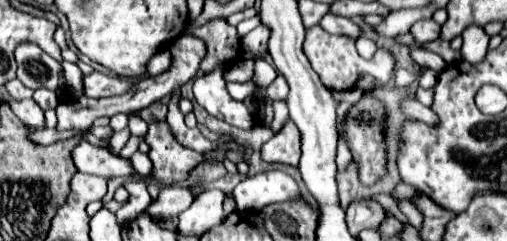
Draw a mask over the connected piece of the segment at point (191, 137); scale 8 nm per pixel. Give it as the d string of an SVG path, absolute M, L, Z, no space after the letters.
M176 89L174 91L174 97L172 97L172 101L170 101L170 105L168 105L168 125L170 125L170 131L172 131L172 135L184 145L184 147L190 147L190 149L194 149L194 151L198 151L198 153L202 153L202 151L208 151L210 147L212 147L212 143L198 131L198 129L188 129L186 127L186 123L184 123L184 115L180 113L180 109L178 109L178 99L180 99L180 89Z

